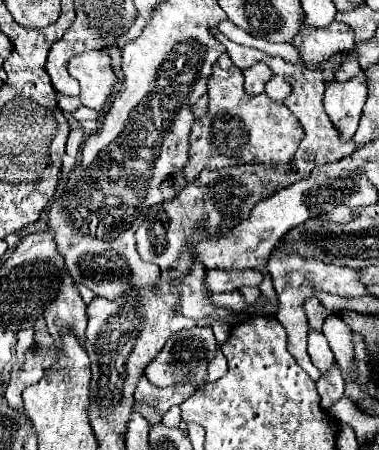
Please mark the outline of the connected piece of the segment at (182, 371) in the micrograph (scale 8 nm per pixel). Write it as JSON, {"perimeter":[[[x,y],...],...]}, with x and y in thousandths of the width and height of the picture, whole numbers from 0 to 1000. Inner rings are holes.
{"perimeter":[[[557,727],[483,731],[441,758],[435,776],[420,784],[414,798],[398,802],[398,816],[388,816],[383,829],[398,833],[398,851],[414,860],[446,860],[488,847],[515,847],[520,860],[530,860],[546,829],[546,802],[567,789],[567,776],[573,776],[573,758]]]}

